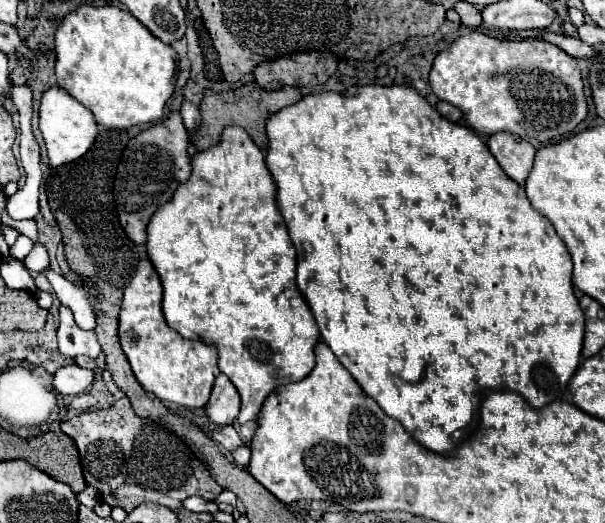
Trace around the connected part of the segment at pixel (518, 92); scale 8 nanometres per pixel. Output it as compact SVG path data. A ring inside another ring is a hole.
M480 31L466 35L468 39L456 39L446 51L438 53L430 69L430 87L440 101L452 103L462 111L464 121L480 135L494 135L498 131L514 133L534 145L536 149L550 139L570 133L586 115L588 103L584 95L584 81L578 61L566 55L552 43L522 39L522 41L498 41Z

